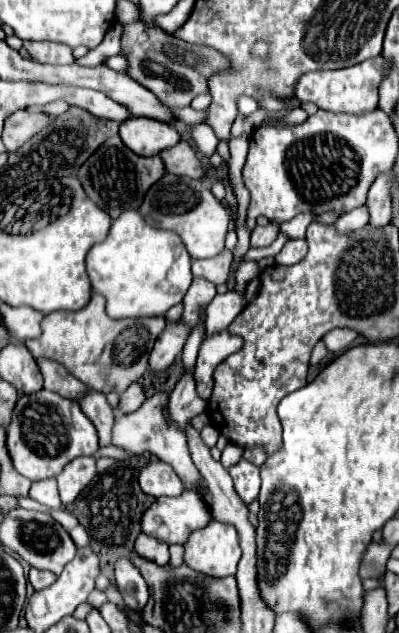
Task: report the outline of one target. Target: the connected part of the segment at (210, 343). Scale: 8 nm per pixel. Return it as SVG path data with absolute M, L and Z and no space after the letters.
M227 329L219 335L207 337L199 349L197 367L195 367L195 381L197 381L197 395L201 399L209 399L213 391L213 371L225 359L225 355L235 353L243 345L241 337L231 335Z

